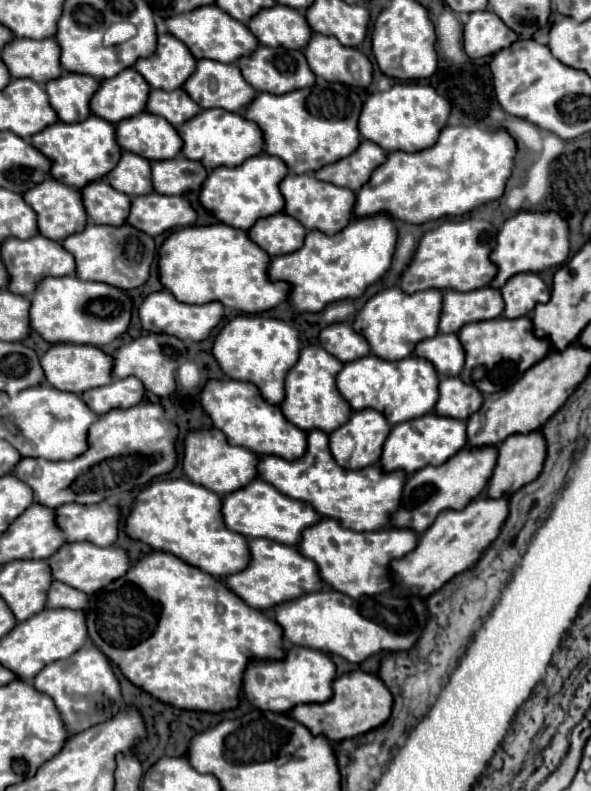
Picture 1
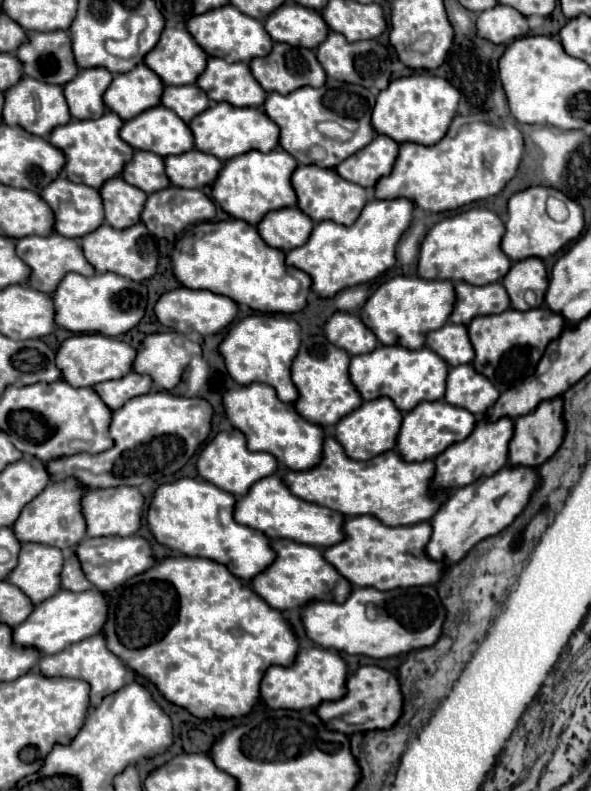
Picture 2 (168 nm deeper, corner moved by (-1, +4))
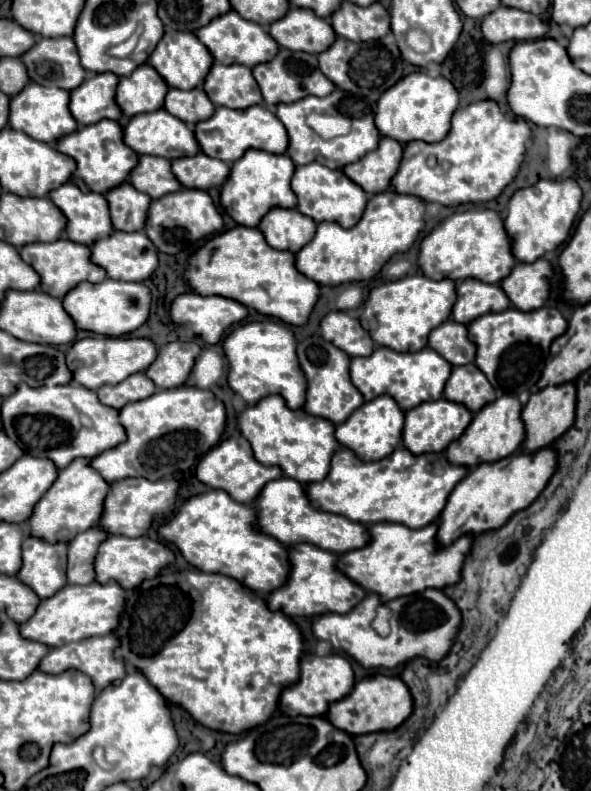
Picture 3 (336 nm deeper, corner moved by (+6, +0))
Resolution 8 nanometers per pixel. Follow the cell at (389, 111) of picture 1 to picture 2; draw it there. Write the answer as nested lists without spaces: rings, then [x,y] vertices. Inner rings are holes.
[[[411,74],[407,78],[397,78],[389,84],[389,88],[381,90],[377,96],[377,104],[373,108],[373,128],[377,134],[385,134],[395,142],[417,142],[417,144],[437,144],[457,112],[459,90],[445,78],[433,74]]]

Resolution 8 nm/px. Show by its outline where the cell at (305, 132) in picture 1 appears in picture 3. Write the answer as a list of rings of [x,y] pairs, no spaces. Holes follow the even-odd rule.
[[[336,88],[332,94],[322,96],[322,98],[306,96],[302,100],[298,100],[298,102],[292,102],[292,104],[278,104],[276,106],[276,116],[278,116],[278,120],[284,124],[284,128],[288,132],[288,150],[286,150],[286,154],[292,158],[292,162],[296,166],[318,162],[318,164],[324,164],[324,166],[328,166],[332,170],[340,170],[346,164],[352,164],[352,162],[360,160],[366,152],[372,152],[378,146],[378,140],[380,140],[380,134],[378,134],[378,130],[374,126],[374,106],[368,104],[366,100],[362,100],[362,98],[352,96],[350,92],[340,90],[340,88]],[[310,112],[346,114],[352,120],[352,132],[346,134],[346,136],[332,138],[332,140],[322,140],[318,134],[314,134],[312,128],[306,126],[306,116]]]

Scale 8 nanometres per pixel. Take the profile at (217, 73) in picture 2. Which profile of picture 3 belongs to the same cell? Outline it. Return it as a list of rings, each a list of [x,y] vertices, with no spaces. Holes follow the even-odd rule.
[[[214,62],[202,84],[202,90],[208,94],[214,106],[242,110],[262,102],[262,94],[252,70],[240,64],[224,66]]]

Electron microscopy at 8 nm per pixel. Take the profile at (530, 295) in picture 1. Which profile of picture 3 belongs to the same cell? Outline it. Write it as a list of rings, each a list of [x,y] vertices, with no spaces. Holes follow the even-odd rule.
[[[544,258],[532,264],[518,262],[500,282],[500,288],[506,292],[514,308],[522,312],[538,310],[550,294],[550,278],[552,266]]]

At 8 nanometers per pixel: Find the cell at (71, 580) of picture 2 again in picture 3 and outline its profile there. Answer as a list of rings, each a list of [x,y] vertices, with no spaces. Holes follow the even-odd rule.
[[[92,526],[90,530],[78,534],[68,544],[68,570],[66,570],[68,584],[90,584],[94,580],[92,562],[94,562],[98,544],[104,538],[106,534],[98,526]]]

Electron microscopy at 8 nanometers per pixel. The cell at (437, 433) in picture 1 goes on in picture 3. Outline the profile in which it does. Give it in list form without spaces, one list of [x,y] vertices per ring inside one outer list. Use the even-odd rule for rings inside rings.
[[[444,398],[434,400],[434,402],[422,402],[420,406],[406,412],[402,444],[416,456],[430,454],[430,452],[442,452],[442,450],[446,450],[446,446],[452,440],[458,440],[464,434],[470,420],[472,420],[472,412],[468,412],[462,404],[456,404],[456,402],[450,402]]]

